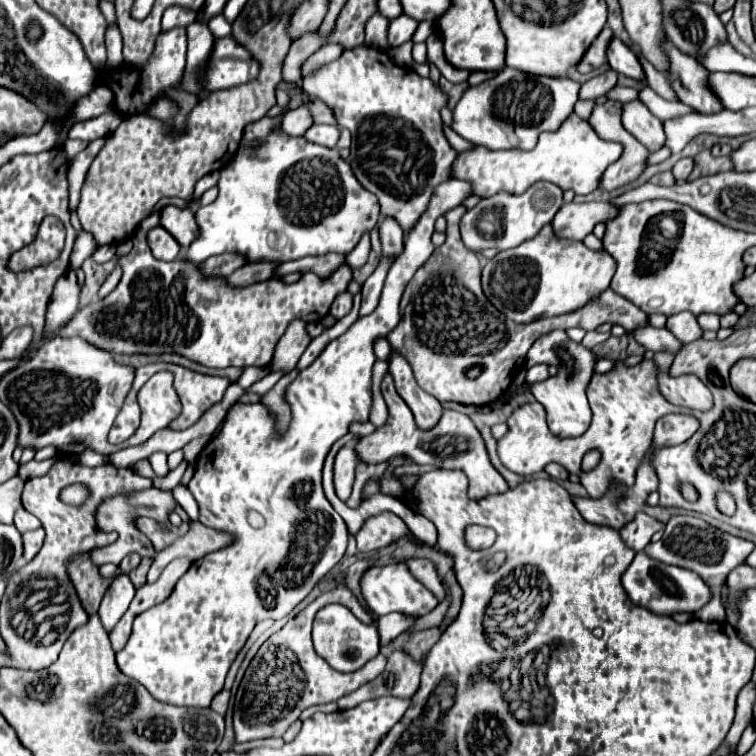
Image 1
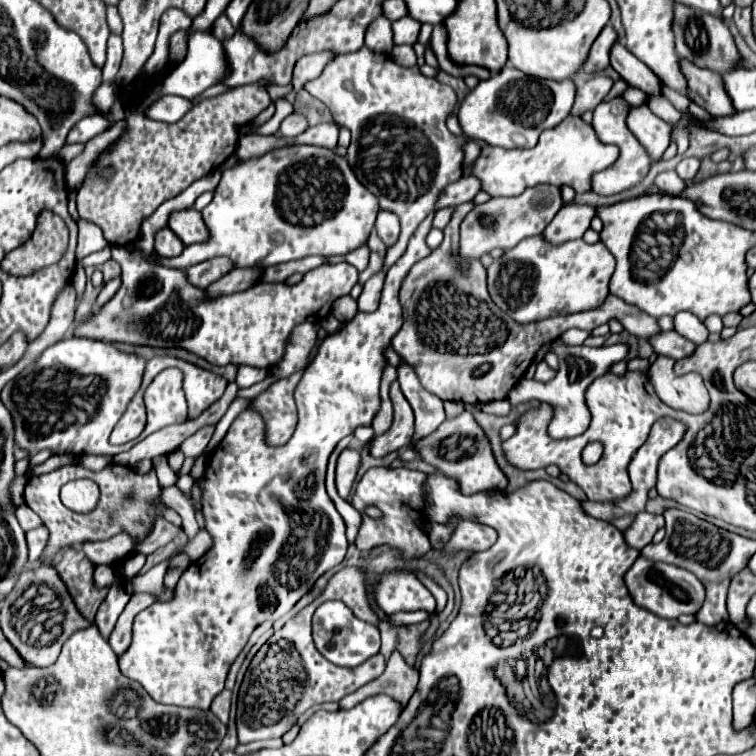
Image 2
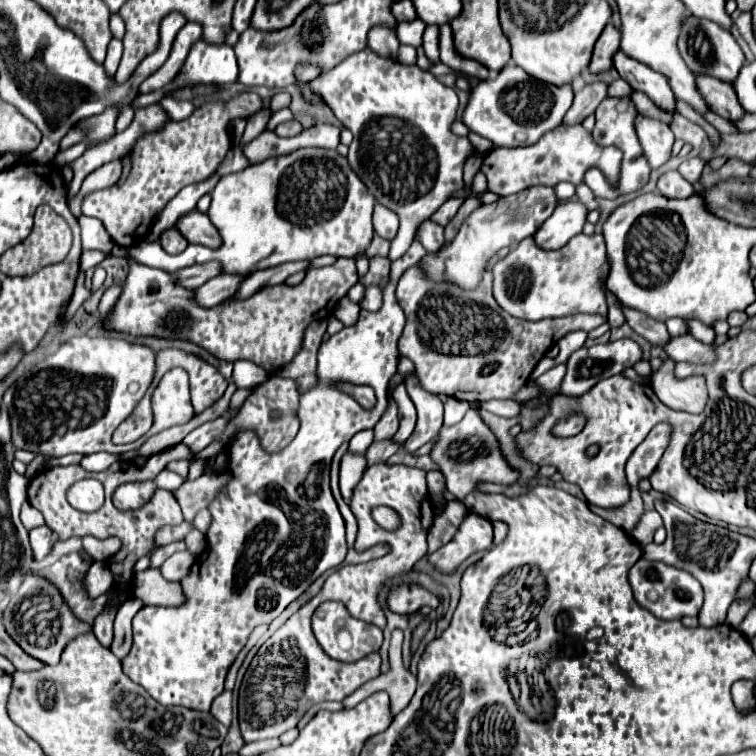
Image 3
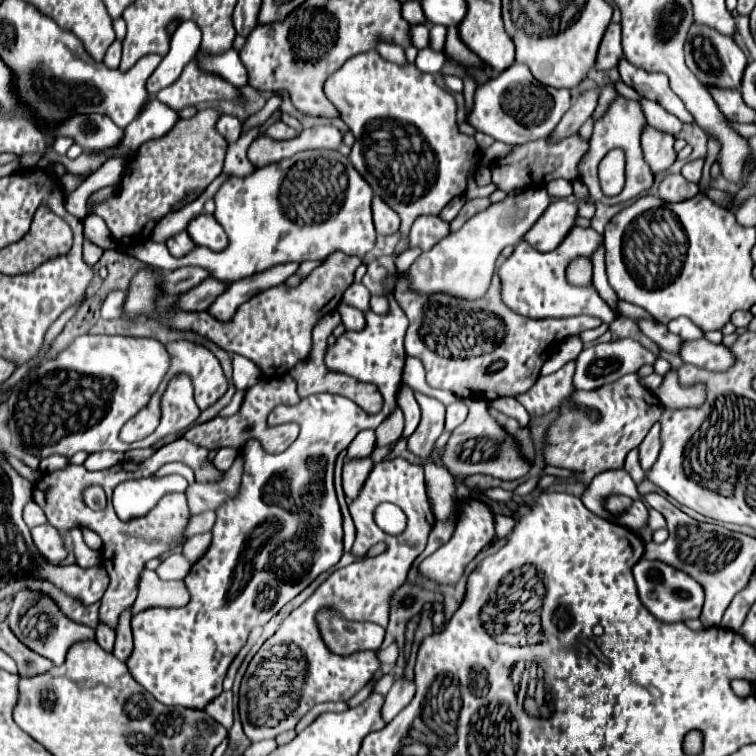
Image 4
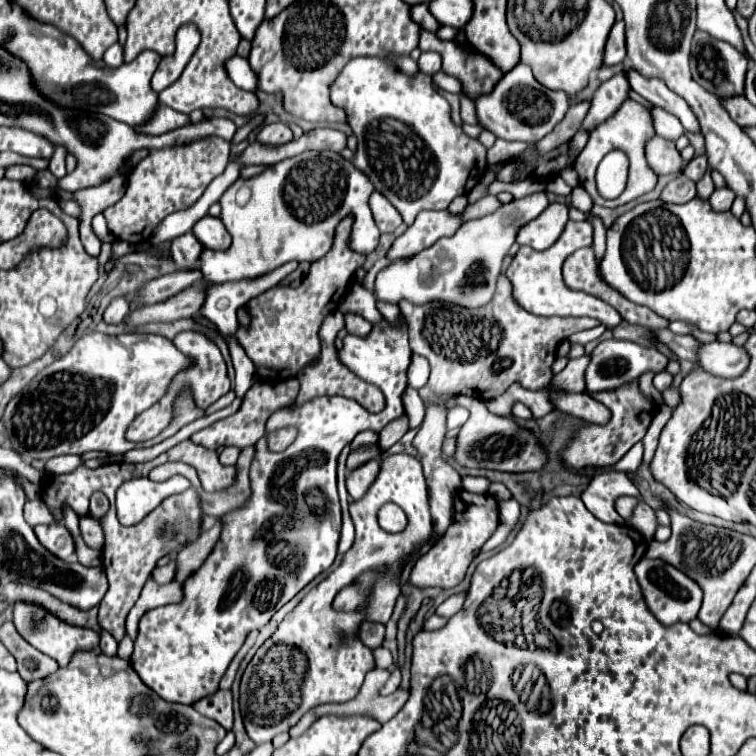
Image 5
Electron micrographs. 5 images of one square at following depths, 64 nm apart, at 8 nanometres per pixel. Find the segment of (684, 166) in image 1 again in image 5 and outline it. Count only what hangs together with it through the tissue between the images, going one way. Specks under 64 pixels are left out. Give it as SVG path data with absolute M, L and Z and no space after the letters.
M706 156L692 158L692 160L686 164L686 168L684 168L684 176L688 176L688 178L690 178L690 180L694 180L694 182L698 182L698 180L704 176L706 166L708 166Z

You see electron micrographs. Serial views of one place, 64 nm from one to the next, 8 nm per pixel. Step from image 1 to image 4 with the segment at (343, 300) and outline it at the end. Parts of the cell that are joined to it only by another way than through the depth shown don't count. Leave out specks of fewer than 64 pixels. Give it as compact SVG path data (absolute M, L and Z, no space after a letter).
M342 302L338 306L338 310L340 310L340 318L342 318L342 324L346 326L346 330L362 330L364 328L364 314L358 308Z

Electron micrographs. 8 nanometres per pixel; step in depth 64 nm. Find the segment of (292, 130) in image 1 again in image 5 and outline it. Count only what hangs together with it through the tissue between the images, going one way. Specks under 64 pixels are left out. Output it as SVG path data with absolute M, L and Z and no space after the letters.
M282 122L266 124L258 134L258 142L262 144L286 144L290 140L292 140L292 130Z

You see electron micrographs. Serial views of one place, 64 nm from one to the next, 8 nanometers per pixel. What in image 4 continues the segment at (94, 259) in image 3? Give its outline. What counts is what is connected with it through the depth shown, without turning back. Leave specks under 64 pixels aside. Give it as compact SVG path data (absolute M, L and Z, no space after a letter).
M84 242L84 262L86 262L86 264L92 264L92 266L94 266L94 264L100 260L102 252L104 252L104 250L96 248L96 244Z

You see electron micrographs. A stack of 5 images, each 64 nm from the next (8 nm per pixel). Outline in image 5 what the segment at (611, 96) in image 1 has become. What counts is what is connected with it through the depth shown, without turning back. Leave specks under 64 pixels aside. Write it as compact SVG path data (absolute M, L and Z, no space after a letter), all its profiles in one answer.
M652 106L650 116L652 116L652 124L654 124L654 130L658 136L668 138L668 140L678 140L684 134L684 126L670 112L664 112L662 108Z

